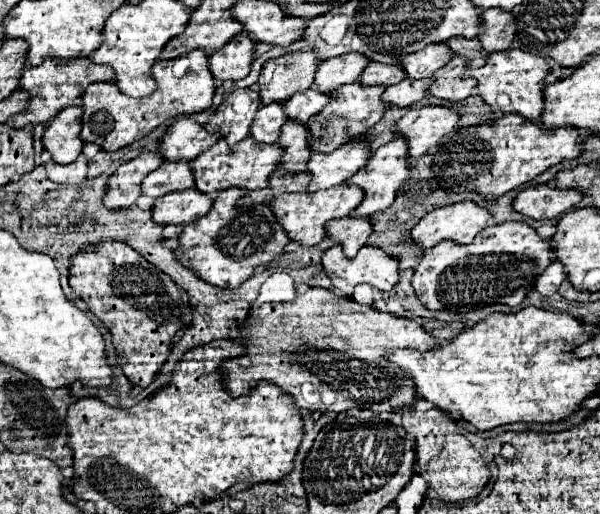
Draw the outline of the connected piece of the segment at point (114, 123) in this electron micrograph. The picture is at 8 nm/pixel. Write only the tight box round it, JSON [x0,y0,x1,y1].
[81,50,215,152]

